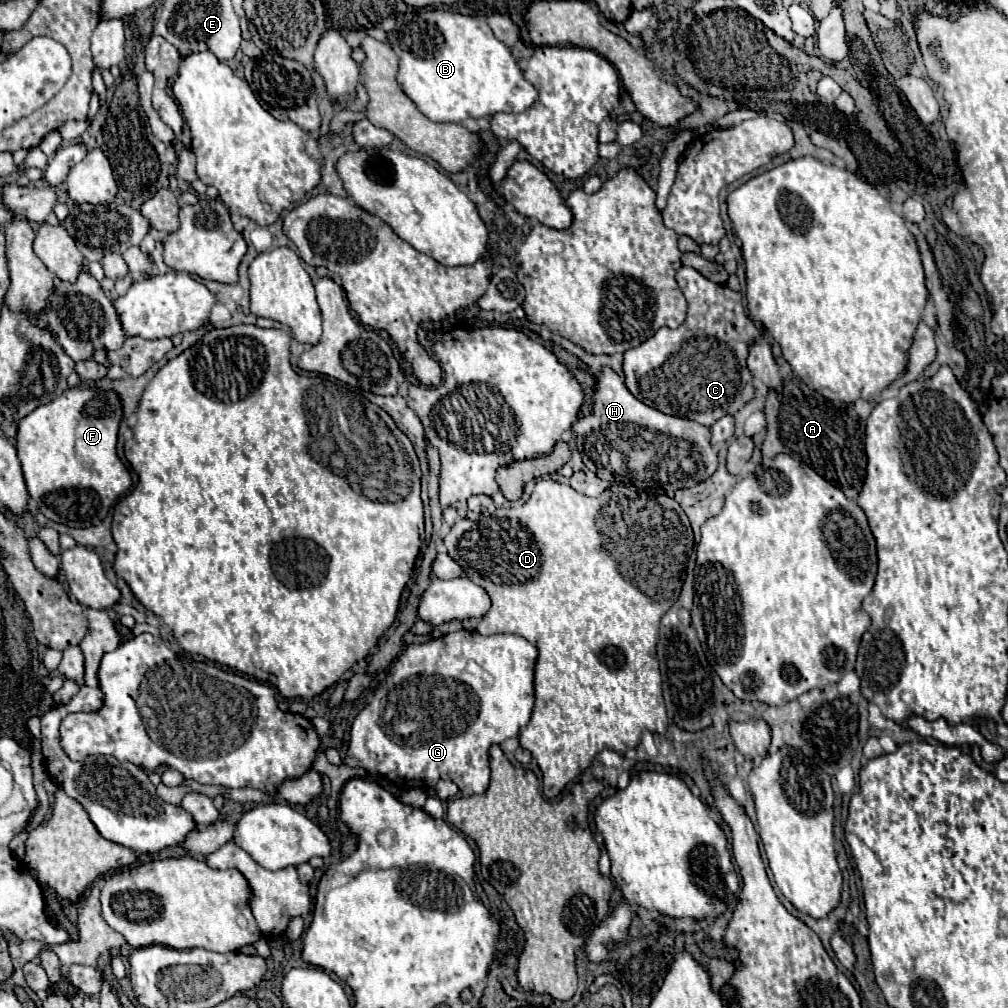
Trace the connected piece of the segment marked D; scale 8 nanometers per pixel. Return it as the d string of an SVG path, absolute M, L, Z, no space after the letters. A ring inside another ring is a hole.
M538 478L534 494L530 496L530 500L524 506L500 508L500 510L496 510L496 516L490 516L490 518L484 518L478 522L460 518L460 520L456 520L456 524L452 526L452 530L448 532L444 542L446 542L448 554L464 568L466 576L472 582L476 582L478 586L482 586L492 598L492 608L480 620L476 630L486 636L498 634L498 632L520 634L526 640L534 642L534 646L538 648L536 682L534 682L538 694L536 694L532 718L530 718L528 726L520 732L520 744L526 750L530 750L530 754L536 758L536 762L542 770L543 795L546 798L556 798L564 790L564 786L570 780L574 780L582 770L586 770L602 750L608 748L618 754L624 754L628 748L636 748L640 744L644 730L650 730L656 734L666 732L668 716L666 716L666 706L664 706L664 698L662 698L662 690L660 690L660 668L656 662L658 628L660 628L660 618L664 616L664 612L668 612L668 608L678 600L678 594L682 590L682 580L684 580L684 562L688 558L686 552L688 552L688 546L694 546L694 536L692 536L688 516L684 514L682 506L676 500L668 498L666 494L650 496L646 492L640 492L636 486L622 484L622 482L614 484L612 488L608 488L606 492L602 492L596 498L588 498L588 496L576 492L574 488L570 488L568 484Z

